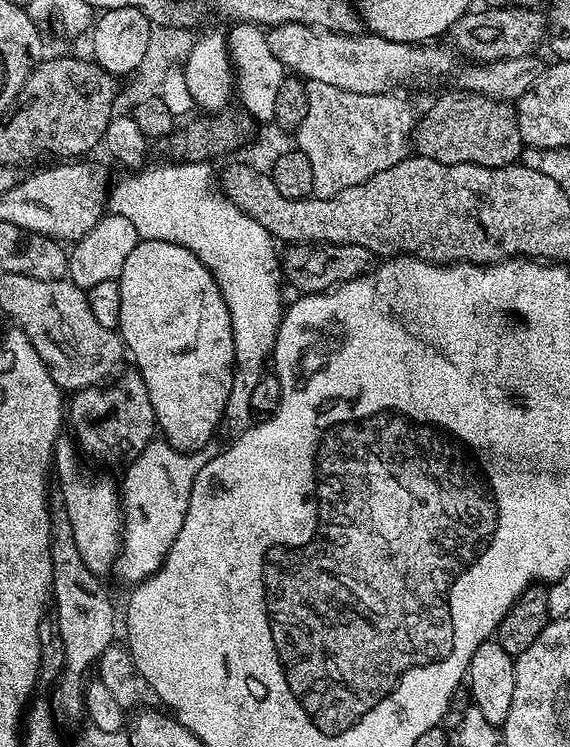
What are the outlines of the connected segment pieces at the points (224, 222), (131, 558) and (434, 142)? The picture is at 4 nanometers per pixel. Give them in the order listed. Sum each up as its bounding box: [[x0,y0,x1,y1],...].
[[107,162,282,434],[114,438,217,584],[414,92,526,168]]

